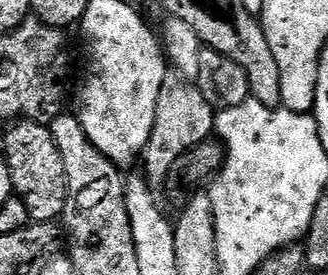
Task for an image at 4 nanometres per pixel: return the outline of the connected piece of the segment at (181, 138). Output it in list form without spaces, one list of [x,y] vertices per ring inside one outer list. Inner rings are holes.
[[[177,75],[170,80],[165,93],[160,99],[160,109],[157,112],[156,127],[153,129],[153,139],[149,149],[146,150],[147,171],[146,180],[158,201],[166,198],[167,179],[170,169],[175,166],[177,159],[181,158],[195,145],[207,141],[216,126],[216,112],[212,109],[204,93],[194,85],[194,82]]]

